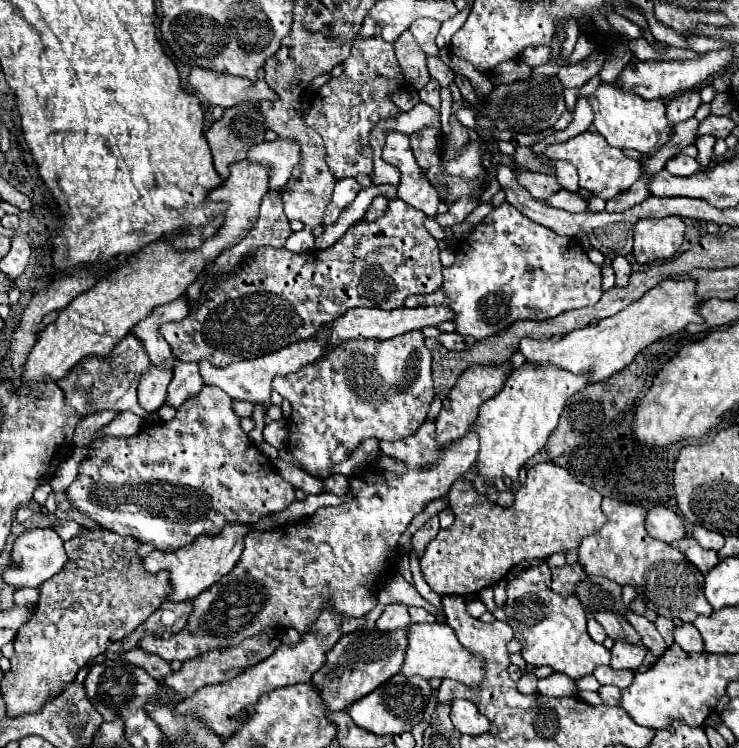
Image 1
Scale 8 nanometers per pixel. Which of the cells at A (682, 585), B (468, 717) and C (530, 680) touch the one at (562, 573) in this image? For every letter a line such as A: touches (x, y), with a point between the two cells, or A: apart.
A: touches (583, 568)
B: apart
C: apart

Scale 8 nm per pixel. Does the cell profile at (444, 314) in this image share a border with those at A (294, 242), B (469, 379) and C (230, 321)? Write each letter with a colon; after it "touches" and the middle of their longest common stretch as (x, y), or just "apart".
A: apart
B: apart
C: touches (360, 306)

